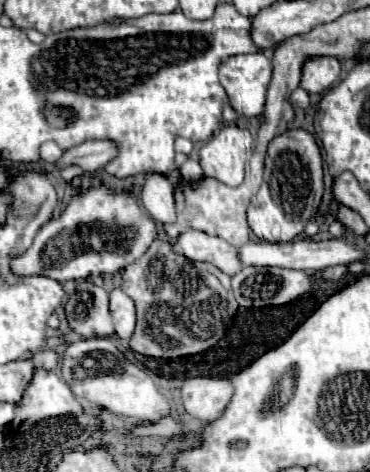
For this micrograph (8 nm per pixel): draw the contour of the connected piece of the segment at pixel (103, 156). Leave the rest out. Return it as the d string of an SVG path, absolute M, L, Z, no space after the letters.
M91 140L91 142L79 144L75 148L69 148L55 166L59 170L63 170L67 166L79 164L85 172L91 172L91 170L103 168L115 154L117 154L117 150L115 150L115 144L113 142Z

